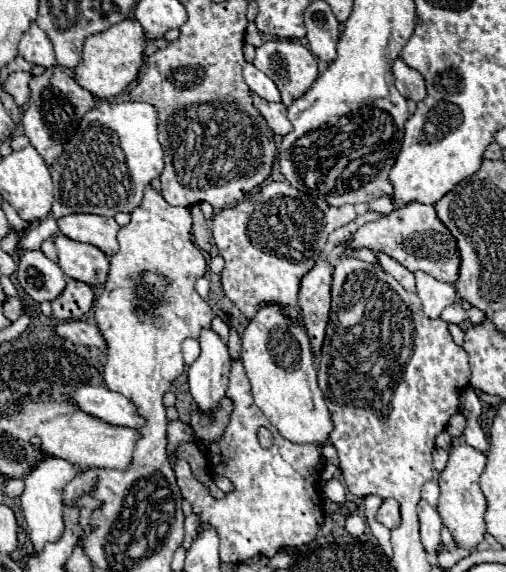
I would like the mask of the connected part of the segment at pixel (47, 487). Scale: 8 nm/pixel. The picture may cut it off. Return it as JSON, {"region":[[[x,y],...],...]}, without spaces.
{"region":[[[42,455],[36,461],[36,467],[32,467],[28,475],[24,475],[24,493],[20,495],[20,509],[26,519],[26,527],[28,527],[32,545],[34,545],[34,553],[40,555],[40,551],[44,549],[44,543],[56,541],[64,533],[64,517],[62,517],[64,487],[68,481],[72,481],[82,471],[84,471],[82,467],[68,463],[66,459],[60,459],[54,455]]]}

